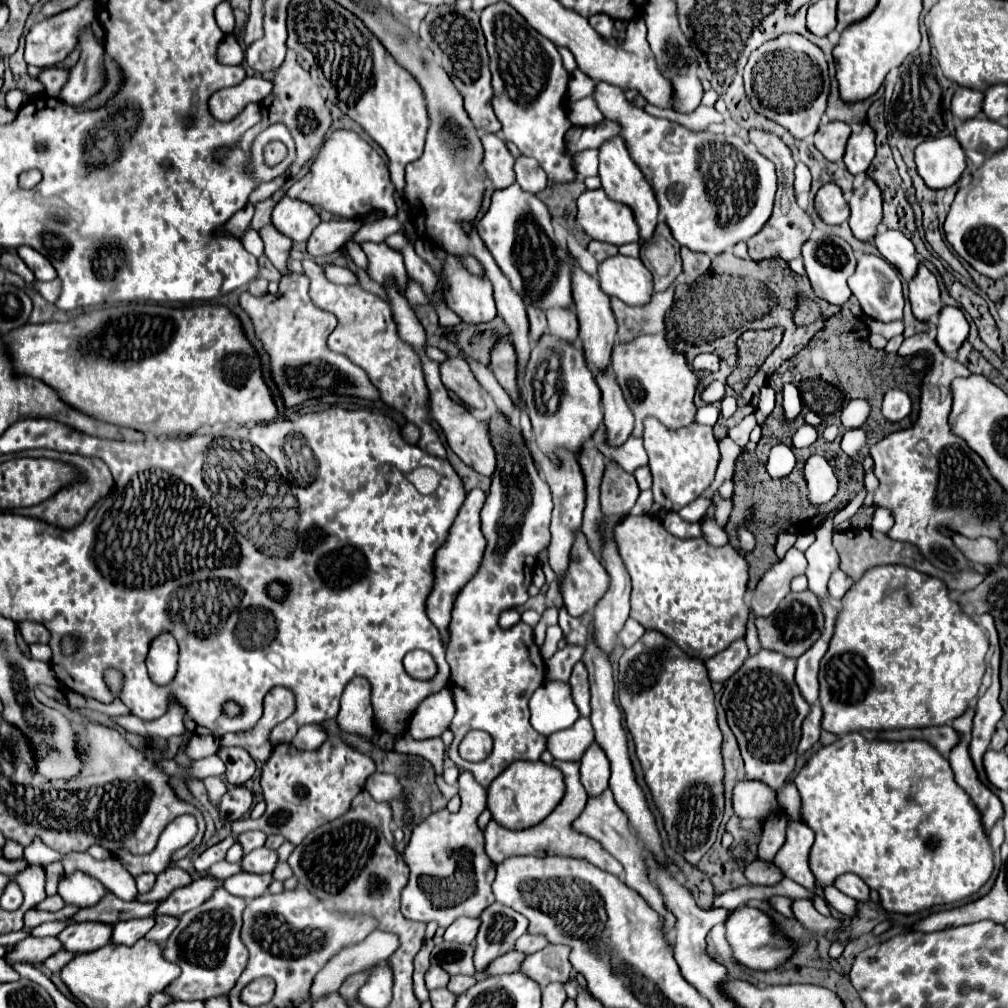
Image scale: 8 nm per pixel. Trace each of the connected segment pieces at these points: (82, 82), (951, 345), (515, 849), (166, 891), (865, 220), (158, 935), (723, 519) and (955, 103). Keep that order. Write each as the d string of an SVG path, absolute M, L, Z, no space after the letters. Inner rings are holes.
M86 26L82 30L82 36L78 36L78 46L82 52L78 60L78 68L70 68L70 76L62 86L62 92L58 92L58 98L72 106L88 100L104 84L102 68L98 68L104 56L104 48L102 44L98 44L92 26Z
M944 306L938 314L938 346L956 358L958 348L968 338L968 322L960 308L956 306Z
M554 760L552 762L558 770L562 770L564 774L564 784L566 784L566 792L564 792L564 800L560 800L558 808L554 808L554 812L550 816L546 816L546 820L542 820L542 824L536 824L532 828L526 830L508 830L502 828L500 824L496 824L494 820L490 820L490 824L486 826L484 838L486 838L486 854L490 856L490 860L494 864L500 864L502 860L510 858L510 856L522 856L522 854L532 854L532 856L540 856L540 854L556 854L556 856L576 856L582 860L588 860L590 864L598 866L598 868L612 868L612 872L622 870L622 864L610 856L602 844L598 844L596 840L578 834L572 830L572 820L582 812L582 808L586 806L586 790L580 782L580 764L578 762L562 762L562 760Z
M170 866L168 870L164 870L162 874L158 874L154 888L148 894L140 894L138 900L140 902L160 902L160 900L168 898L176 888L188 886L190 882L192 882L192 878L190 878L190 874L186 870Z
M866 176L864 184L854 190L850 198L850 228L856 238L872 240L878 224L882 222L882 196L878 184Z
M158 916L154 928L152 928L144 938L154 940L156 944L162 944L162 942L168 940L168 936L172 934L172 930L174 930L176 926L178 926L178 918L172 918L172 916Z
M718 494L714 496L714 500L716 500L716 522L720 524L721 527L724 527L728 520L728 514L730 514L730 510L732 510L732 500L720 500L718 498Z
M956 88L952 98L952 114L962 120L970 120L982 114L982 100L984 94L970 88Z

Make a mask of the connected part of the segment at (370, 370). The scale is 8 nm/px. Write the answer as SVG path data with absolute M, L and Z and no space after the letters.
M304 260L304 274L310 278L310 298L312 302L338 316L336 330L328 336L330 350L348 356L354 364L366 370L374 386L380 390L382 400L400 411L408 421L416 424L421 430L418 446L425 452L440 458L446 458L446 449L437 432L431 425L429 417L429 392L418 355L413 348L400 340L396 322L388 302L362 290L360 286L338 286L326 280L322 266L314 260Z

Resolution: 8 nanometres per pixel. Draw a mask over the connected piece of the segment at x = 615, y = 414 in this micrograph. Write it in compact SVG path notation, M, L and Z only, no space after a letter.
M608 366L606 370L596 372L596 382L602 390L604 404L604 424L608 430L608 442L612 446L620 446L634 428L634 416L622 396L622 390L616 382L616 374Z

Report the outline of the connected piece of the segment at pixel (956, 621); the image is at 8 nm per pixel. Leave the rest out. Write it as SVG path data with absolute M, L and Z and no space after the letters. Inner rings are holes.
M906 566L872 568L842 598L842 610L838 612L838 618L836 618L836 628L834 628L834 636L830 640L830 648L820 661L820 676L818 676L820 698L818 698L818 702L824 712L822 728L836 736L842 736L842 734L860 732L860 730L900 730L900 728L924 728L924 726L950 724L954 718L962 716L964 710L968 708L968 702L972 698L976 698L984 670L986 670L986 662L984 662L986 652L988 652L988 638L986 638L984 630L970 616L966 616L962 612L958 602L950 600L948 588L942 580L922 574L922 572L916 572Z

